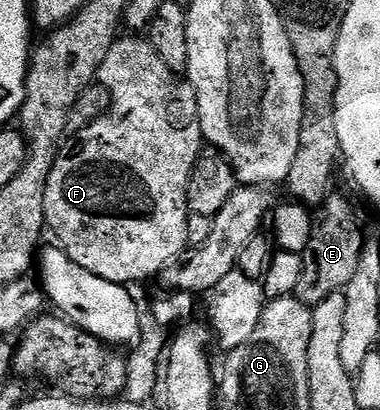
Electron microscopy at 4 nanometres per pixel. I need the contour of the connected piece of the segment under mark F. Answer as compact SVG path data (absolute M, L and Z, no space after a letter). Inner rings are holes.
M122 35L118 37L106 51L106 59L102 63L98 74L99 84L106 87L106 91L112 97L107 111L96 121L92 121L84 129L75 130L76 137L69 136L59 146L56 161L48 176L48 182L44 188L44 220L50 233L57 237L59 244L65 253L78 263L90 275L98 275L98 279L106 279L115 285L131 286L131 281L144 281L147 277L155 278L160 270L165 269L179 253L189 248L186 235L186 223L188 222L188 200L186 199L186 187L190 179L190 171L196 162L196 156L202 148L202 134L200 131L200 116L198 115L198 99L196 92L181 74L170 71L162 59L158 59L158 51L149 44L147 38L140 35Z

